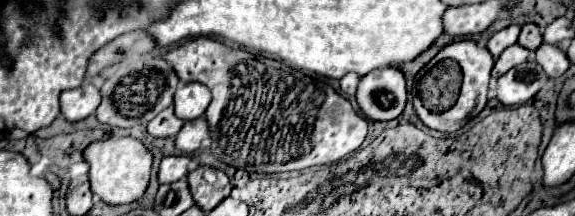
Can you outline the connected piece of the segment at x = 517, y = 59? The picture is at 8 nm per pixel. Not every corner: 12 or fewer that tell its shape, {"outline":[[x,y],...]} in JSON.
{"outline":[[511,45],[495,59],[493,79],[523,63],[529,51]]}

